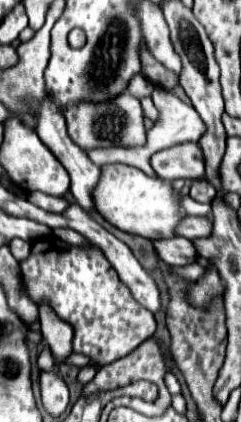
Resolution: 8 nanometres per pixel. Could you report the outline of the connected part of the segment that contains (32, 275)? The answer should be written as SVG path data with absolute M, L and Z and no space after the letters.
M55 235L39 237L31 245L29 259L21 261L21 273L29 297L35 303L49 301L53 311L73 325L73 353L91 357L95 365L109 365L129 355L155 333L153 313L131 297L111 263L93 245L83 249L59 241Z

